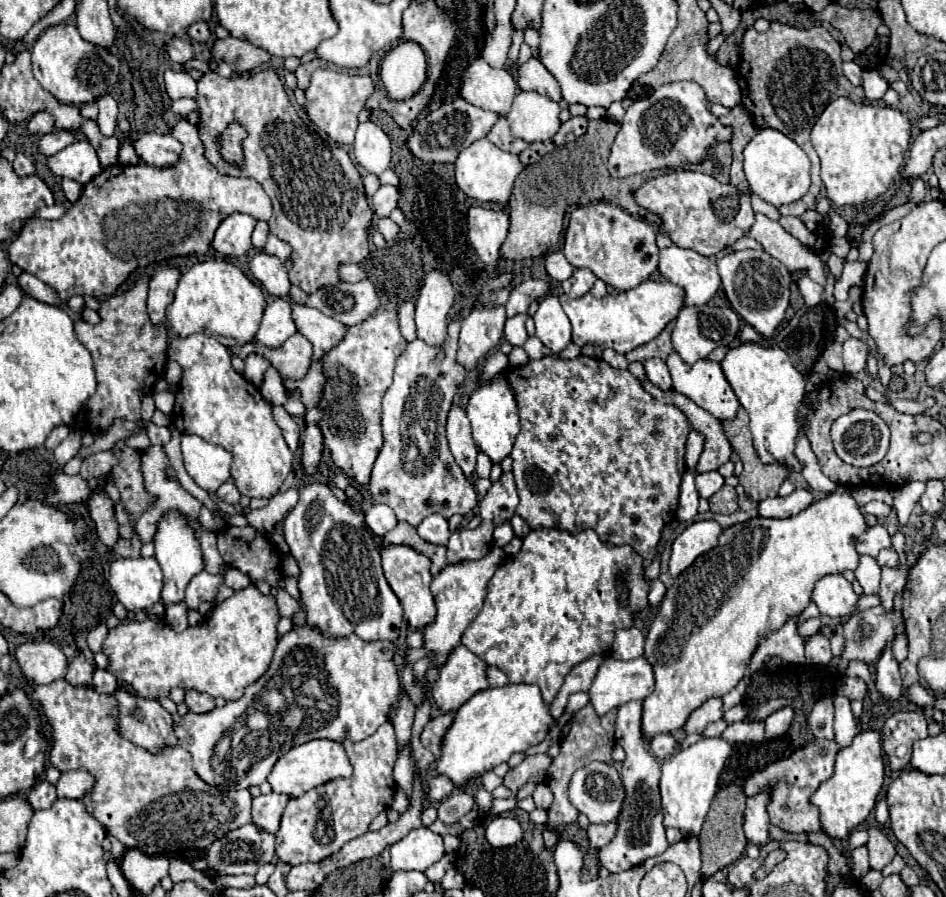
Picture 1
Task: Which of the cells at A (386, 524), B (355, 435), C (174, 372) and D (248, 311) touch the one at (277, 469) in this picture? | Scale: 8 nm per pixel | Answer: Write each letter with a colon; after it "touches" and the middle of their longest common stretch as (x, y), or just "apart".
A: apart
B: apart
C: touches (181, 371)
D: touches (204, 334)

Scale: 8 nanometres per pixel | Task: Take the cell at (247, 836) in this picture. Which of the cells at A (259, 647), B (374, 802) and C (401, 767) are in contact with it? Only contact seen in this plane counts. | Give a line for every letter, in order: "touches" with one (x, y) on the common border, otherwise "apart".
A: apart
B: touches (274, 846)
C: apart

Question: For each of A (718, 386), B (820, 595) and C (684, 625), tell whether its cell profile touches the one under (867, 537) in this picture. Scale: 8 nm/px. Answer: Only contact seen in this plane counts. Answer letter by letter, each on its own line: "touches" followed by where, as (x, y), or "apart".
A: apart
B: apart
C: touches (855, 541)

